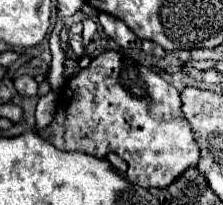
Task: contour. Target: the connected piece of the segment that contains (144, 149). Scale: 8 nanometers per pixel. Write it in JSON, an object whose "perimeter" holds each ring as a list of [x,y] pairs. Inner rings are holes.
{"perimeter":[[[106,51],[92,59],[90,67],[80,71],[70,79],[60,97],[54,121],[40,131],[58,149],[84,151],[94,157],[106,157],[106,153],[116,153],[128,163],[128,179],[146,189],[164,189],[174,183],[188,167],[198,165],[200,149],[192,137],[188,121],[180,115],[180,95],[170,87],[158,73],[138,65],[136,61],[124,57],[118,51]]]}

